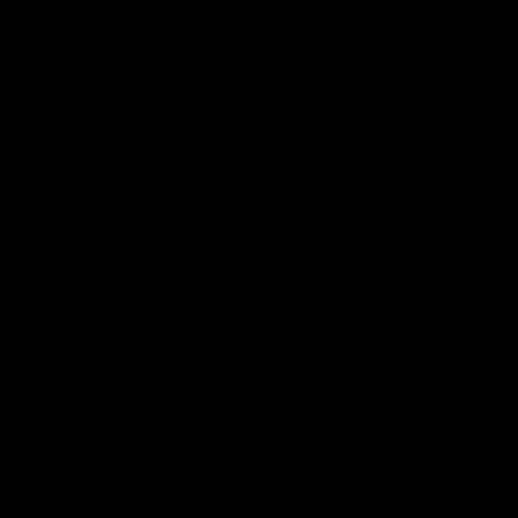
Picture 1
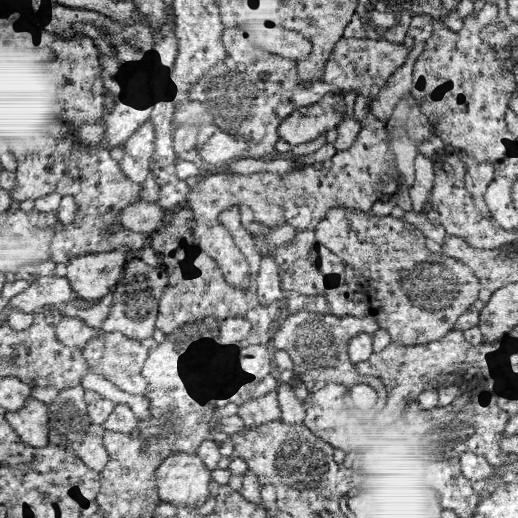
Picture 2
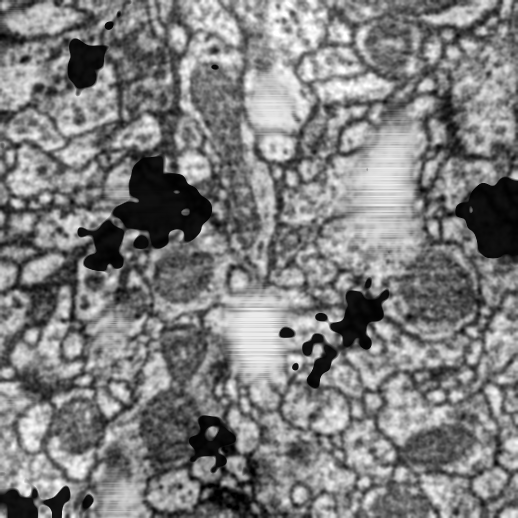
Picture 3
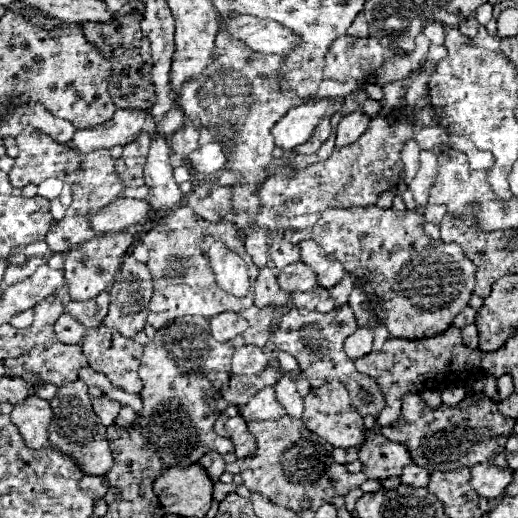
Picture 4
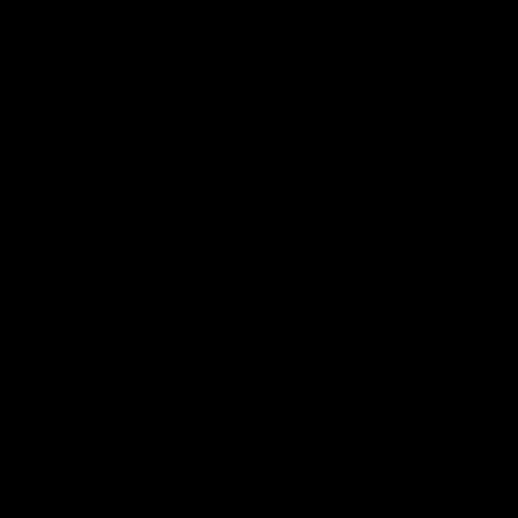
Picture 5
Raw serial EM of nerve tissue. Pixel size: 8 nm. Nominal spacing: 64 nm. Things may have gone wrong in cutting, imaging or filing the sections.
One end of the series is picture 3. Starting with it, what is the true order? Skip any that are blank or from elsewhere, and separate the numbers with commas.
3, 4, 2

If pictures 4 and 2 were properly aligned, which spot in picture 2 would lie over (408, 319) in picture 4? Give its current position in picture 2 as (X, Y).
(410, 322)

